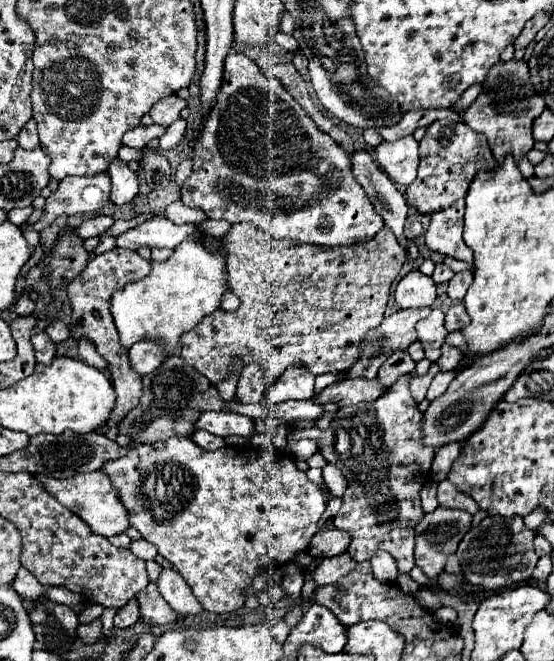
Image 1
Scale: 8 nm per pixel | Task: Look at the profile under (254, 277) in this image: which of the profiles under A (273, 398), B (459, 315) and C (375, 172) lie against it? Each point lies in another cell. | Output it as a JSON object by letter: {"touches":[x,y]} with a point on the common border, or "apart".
{"A":{"touches":[293,367]},"B":"apart","C":{"touches":[391,232]}}

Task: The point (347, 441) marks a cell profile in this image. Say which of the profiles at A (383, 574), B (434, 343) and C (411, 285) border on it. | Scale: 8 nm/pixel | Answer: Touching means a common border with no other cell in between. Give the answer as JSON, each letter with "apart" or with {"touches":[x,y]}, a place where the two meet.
{"A":{"touches":[384,551]},"B":"apart","C":"apart"}

